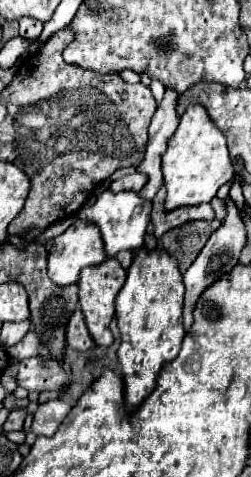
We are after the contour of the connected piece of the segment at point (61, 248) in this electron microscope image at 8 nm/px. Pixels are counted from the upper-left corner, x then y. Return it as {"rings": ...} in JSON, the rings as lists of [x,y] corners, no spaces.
{"rings":[[[78,218],[64,234],[54,238],[48,254],[48,276],[60,286],[76,284],[84,266],[96,266],[104,260],[98,226]]]}

